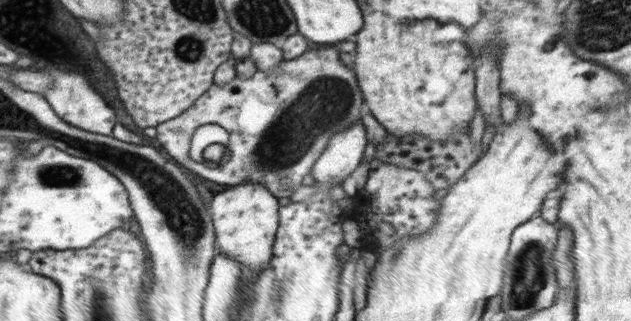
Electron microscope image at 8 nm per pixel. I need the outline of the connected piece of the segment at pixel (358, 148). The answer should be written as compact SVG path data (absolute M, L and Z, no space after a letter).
M361 119L346 130L341 130L328 141L324 152L311 170L316 183L344 183L356 170L368 144L366 129Z

